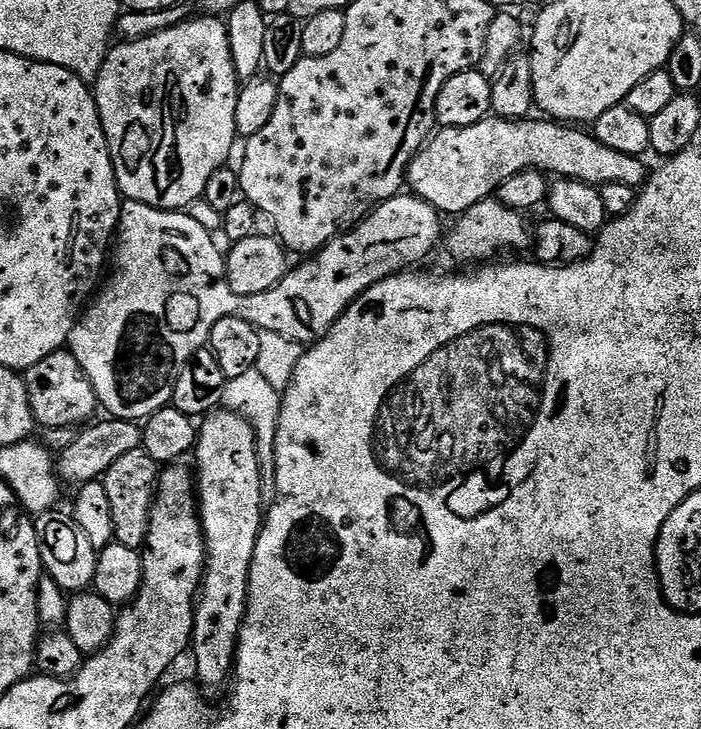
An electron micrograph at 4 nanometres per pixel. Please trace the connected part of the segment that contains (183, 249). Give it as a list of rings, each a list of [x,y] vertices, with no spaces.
[[[124,200],[120,206],[120,227],[118,235],[114,240],[114,256],[116,252],[116,261],[111,261],[110,272],[112,268],[112,277],[108,281],[103,281],[102,287],[99,289],[98,295],[87,305],[86,311],[76,321],[76,325],[72,328],[70,337],[70,351],[72,357],[82,366],[82,370],[86,374],[86,378],[94,386],[96,391],[96,399],[99,407],[104,408],[109,417],[117,420],[130,420],[135,422],[143,422],[149,416],[153,416],[158,410],[169,407],[172,403],[172,395],[178,386],[178,378],[182,374],[182,370],[192,361],[192,355],[201,351],[208,344],[208,335],[214,330],[214,326],[218,322],[222,322],[222,318],[227,316],[239,316],[245,310],[245,297],[234,294],[230,290],[230,282],[228,281],[228,266],[226,256],[223,251],[212,245],[212,236],[206,229],[200,225],[201,221],[195,216],[189,216],[187,211],[167,212],[161,208],[151,208],[145,204],[139,204],[133,200]]]

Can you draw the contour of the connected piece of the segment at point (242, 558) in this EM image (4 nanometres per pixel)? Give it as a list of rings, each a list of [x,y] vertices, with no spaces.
[[[216,410],[205,415],[202,423],[194,449],[194,475],[206,559],[204,581],[196,598],[190,656],[196,659],[199,683],[207,689],[220,688],[224,683],[225,687],[234,672],[236,647],[248,605],[250,566],[266,515],[266,503],[255,431],[246,418],[227,410]]]

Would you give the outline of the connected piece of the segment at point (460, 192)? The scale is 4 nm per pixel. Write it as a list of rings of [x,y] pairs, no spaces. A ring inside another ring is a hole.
[[[492,114],[486,120],[474,122],[474,126],[440,128],[410,162],[406,177],[407,187],[415,195],[430,202],[430,206],[434,206],[441,214],[447,212],[462,214],[478,202],[495,197],[502,182],[514,178],[514,174],[523,172],[533,170],[545,174],[553,172],[553,177],[577,180],[583,184],[603,186],[621,183],[622,186],[635,189],[639,189],[650,175],[650,168],[643,164],[645,161],[641,157],[621,154],[618,150],[610,150],[610,146],[602,146],[602,142],[598,142],[595,135],[583,127],[569,126],[567,123],[557,122],[551,118],[532,119],[505,120]]]

